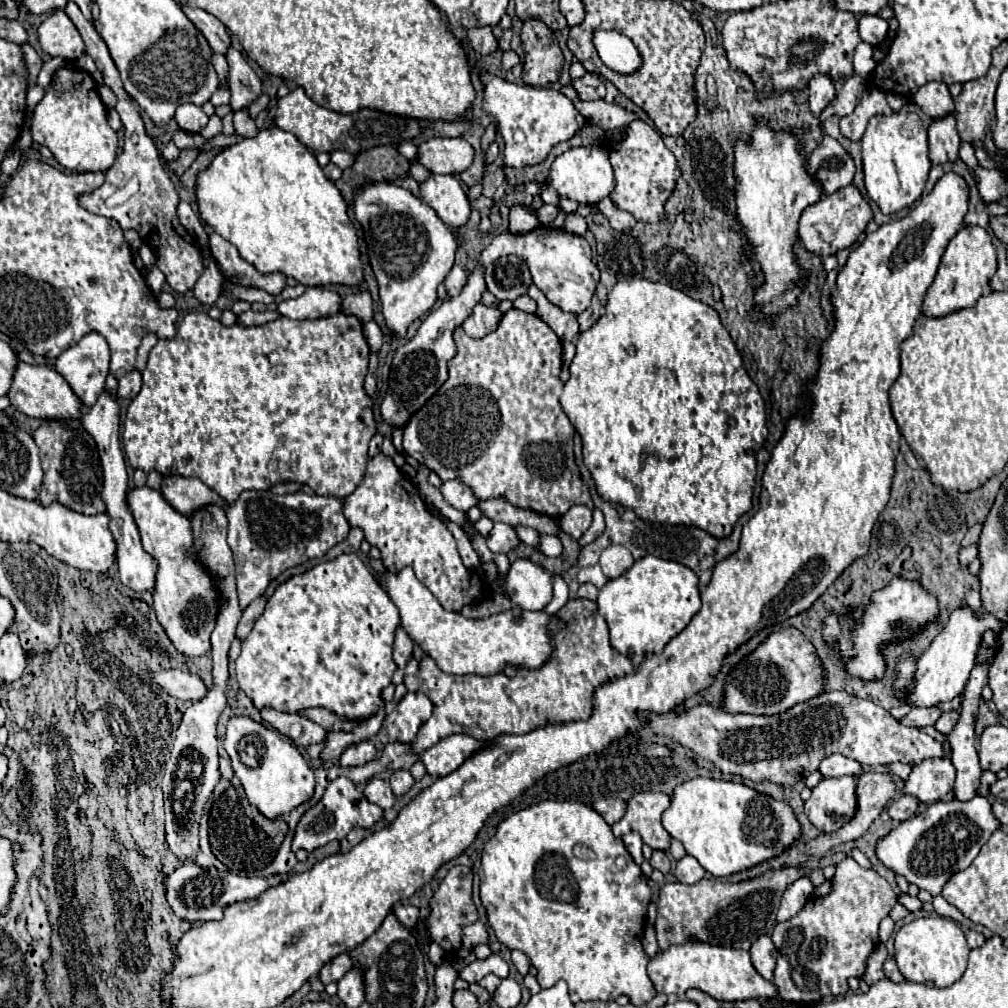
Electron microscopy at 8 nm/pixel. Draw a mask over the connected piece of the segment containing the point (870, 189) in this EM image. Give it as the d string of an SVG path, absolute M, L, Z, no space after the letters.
M915 112L873 116L861 138L861 156L865 190L883 214L895 214L919 200L925 190L931 162L927 156L927 132Z

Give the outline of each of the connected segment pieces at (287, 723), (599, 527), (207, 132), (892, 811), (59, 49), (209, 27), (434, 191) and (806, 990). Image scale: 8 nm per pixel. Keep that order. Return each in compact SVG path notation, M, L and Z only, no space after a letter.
M261 708L261 718L267 726L291 738L295 746L311 746L325 740L325 730L299 714L287 714L273 708Z
M598 508L593 509L593 521L589 529L584 535L578 540L580 546L585 546L597 538L605 529L605 520L603 513Z
M213 116L213 118L209 118L209 124L201 130L201 136L203 136L205 140L209 140L209 138L213 138L213 136L217 136L217 134L221 134L221 118Z
M905 794L905 796L901 796L899 800L895 800L895 802L891 802L891 806L887 808L887 812L889 812L889 816L893 818L893 820L907 820L907 818L911 818L915 812L917 812L917 808L921 806L921 802L915 798L915 796L909 796L909 794Z
M55 10L37 28L39 44L49 56L61 56L65 60L77 60L85 52L85 44L63 10Z
M185 4L181 8L187 14L187 18L205 34L211 50L215 54L227 54L227 50L231 48L231 38L229 38L225 24L217 16L205 12L205 10L191 8L191 6L185 6Z
M431 174L429 180L421 184L421 198L437 212L437 216L447 226L461 228L467 224L471 206L455 176Z
M851 856L835 866L835 876L831 880L833 890L829 896L811 898L805 908L791 920L781 922L773 930L773 942L779 950L777 966L773 972L773 982L779 988L779 996L789 1002L819 1002L825 996L841 996L849 990L847 980L851 976L861 978L869 954L875 950L879 940L879 922L889 916L891 908L897 904L897 894L889 882L871 868L861 868Z

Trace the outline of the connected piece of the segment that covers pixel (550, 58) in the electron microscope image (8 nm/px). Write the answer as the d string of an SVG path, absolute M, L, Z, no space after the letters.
M529 18L521 32L525 62L523 82L529 86L547 86L559 80L563 70L563 54L553 30L539 18Z

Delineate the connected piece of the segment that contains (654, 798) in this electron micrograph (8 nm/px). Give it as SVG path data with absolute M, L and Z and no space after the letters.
M639 792L627 800L627 810L621 820L611 824L615 836L627 832L641 834L643 842L653 850L669 850L669 832L661 824L661 814L671 804L663 792Z

